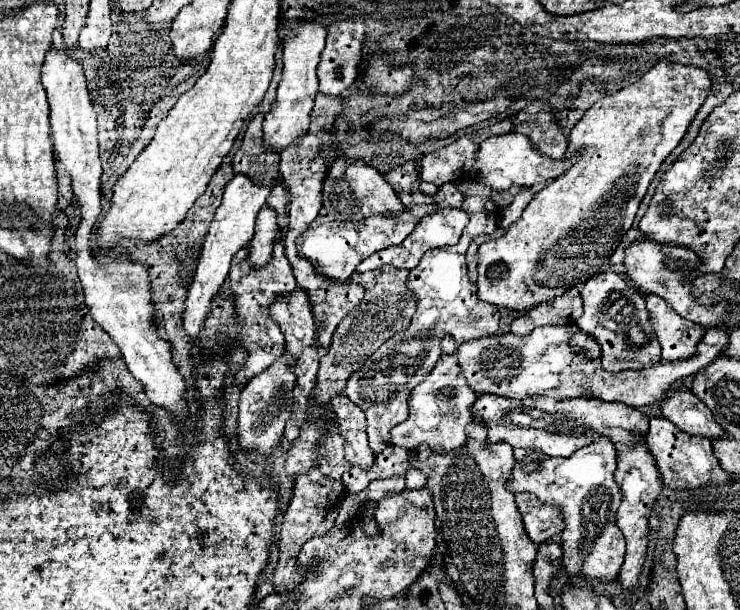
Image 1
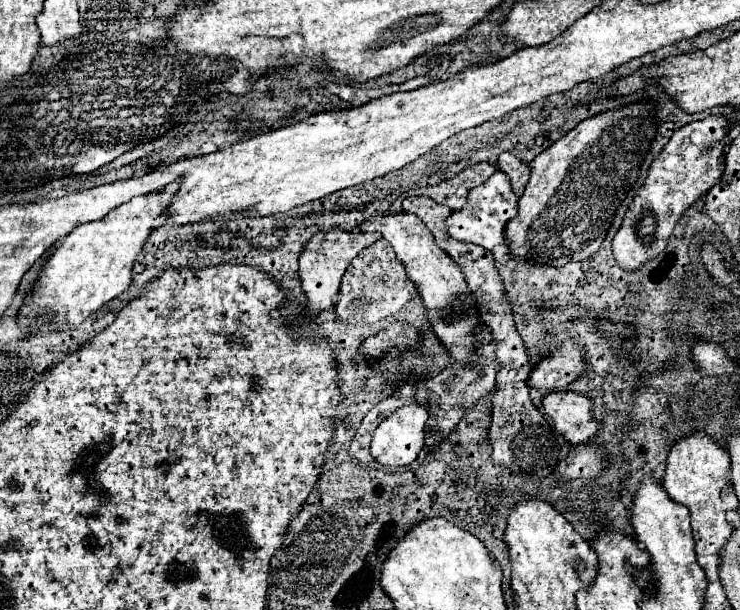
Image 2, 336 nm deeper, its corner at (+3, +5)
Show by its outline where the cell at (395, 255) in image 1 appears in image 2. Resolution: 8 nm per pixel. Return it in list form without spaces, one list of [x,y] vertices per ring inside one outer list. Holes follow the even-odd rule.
[[[496,171],[488,181],[470,191],[464,209],[454,211],[446,219],[446,231],[450,237],[456,237],[458,241],[468,241],[484,249],[494,249],[496,245],[504,243],[504,225],[516,215],[516,201],[518,197],[512,193],[510,177],[506,177],[506,173],[502,171]]]

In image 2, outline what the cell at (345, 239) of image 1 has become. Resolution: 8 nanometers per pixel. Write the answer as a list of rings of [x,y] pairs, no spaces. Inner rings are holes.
[[[330,229],[330,231],[318,231],[306,243],[298,259],[298,277],[302,283],[302,291],[306,295],[306,305],[302,313],[298,313],[294,321],[296,325],[312,325],[322,311],[330,309],[336,303],[336,295],[338,295],[340,281],[342,281],[346,267],[362,249],[366,249],[366,245],[372,245],[378,239],[382,239],[380,233],[362,233],[360,229],[354,229],[354,231]]]

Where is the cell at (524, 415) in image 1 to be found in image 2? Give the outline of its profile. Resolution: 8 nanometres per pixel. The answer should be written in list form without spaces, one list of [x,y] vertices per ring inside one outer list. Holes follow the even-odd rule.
[[[572,391],[544,395],[538,409],[552,419],[556,431],[560,431],[570,445],[586,443],[604,427],[602,423],[594,421],[594,401]]]

